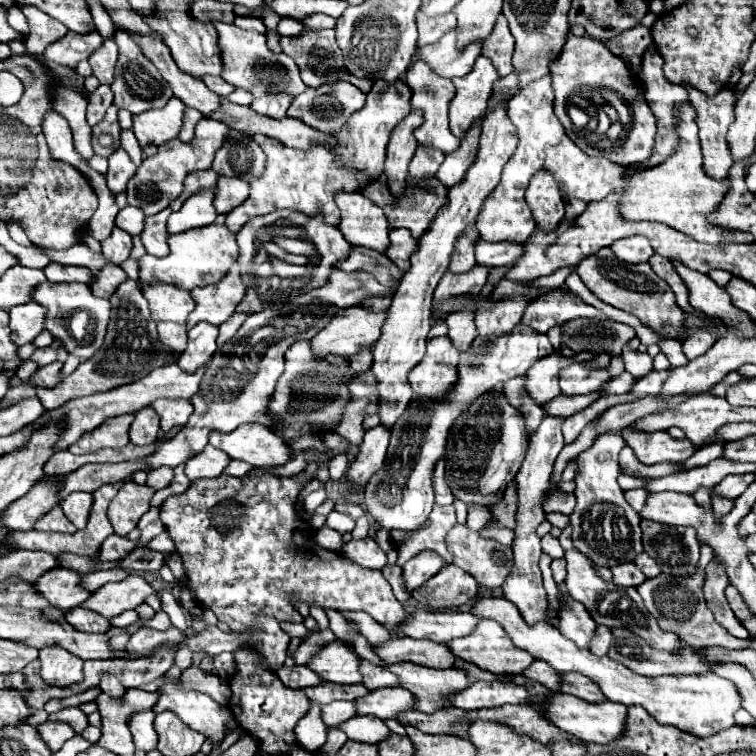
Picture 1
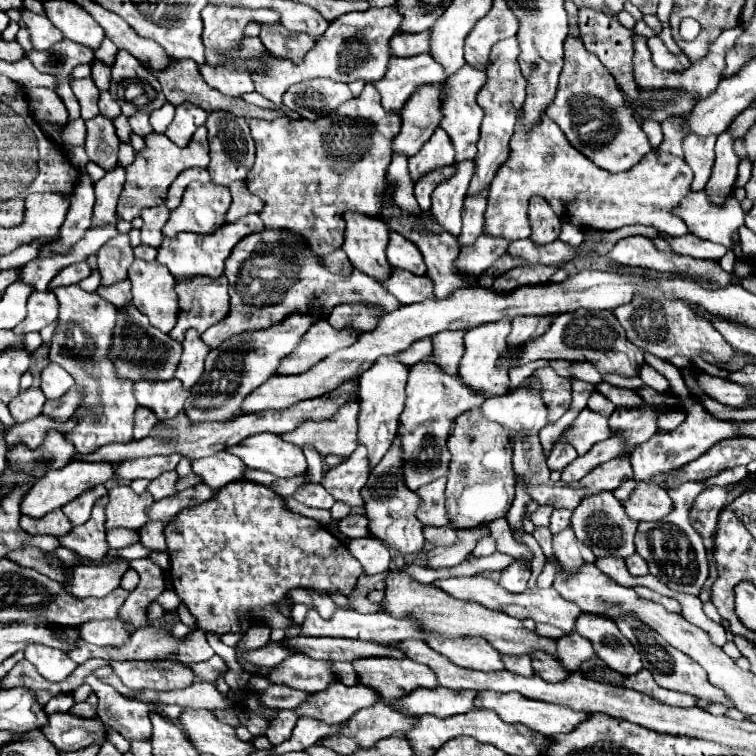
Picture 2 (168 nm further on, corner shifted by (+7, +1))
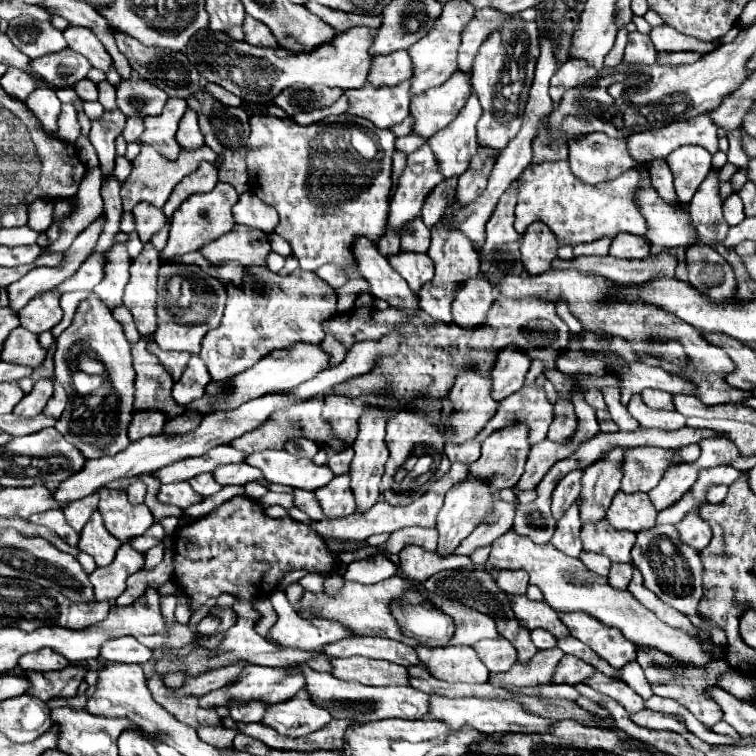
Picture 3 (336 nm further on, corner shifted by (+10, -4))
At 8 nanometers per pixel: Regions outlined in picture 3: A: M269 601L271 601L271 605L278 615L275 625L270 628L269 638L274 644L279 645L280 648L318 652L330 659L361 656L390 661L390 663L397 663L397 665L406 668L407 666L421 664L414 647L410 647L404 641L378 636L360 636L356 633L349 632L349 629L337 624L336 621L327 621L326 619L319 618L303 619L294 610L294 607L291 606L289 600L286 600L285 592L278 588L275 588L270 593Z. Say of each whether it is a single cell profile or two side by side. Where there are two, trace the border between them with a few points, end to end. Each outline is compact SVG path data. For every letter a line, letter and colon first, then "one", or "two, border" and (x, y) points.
A: two, border (356, 635), (332, 640), (321, 649), (321, 652)

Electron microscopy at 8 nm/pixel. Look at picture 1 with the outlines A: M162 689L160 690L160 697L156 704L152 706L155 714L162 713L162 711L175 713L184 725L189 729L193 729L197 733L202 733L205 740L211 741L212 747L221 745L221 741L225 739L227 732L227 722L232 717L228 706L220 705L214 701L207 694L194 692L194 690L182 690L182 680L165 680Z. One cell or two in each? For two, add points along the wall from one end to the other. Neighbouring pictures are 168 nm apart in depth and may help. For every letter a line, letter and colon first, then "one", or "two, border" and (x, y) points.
A: one

